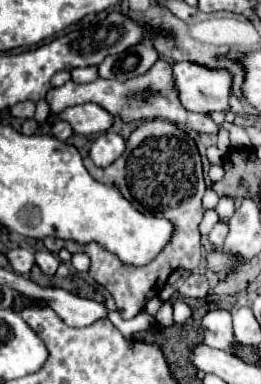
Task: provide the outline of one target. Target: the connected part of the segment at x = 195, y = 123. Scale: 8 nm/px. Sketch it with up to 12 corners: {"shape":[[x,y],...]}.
{"shape":[[171,64],[127,82],[69,80],[49,90],[51,114],[93,102],[121,122],[167,118],[215,134],[211,114],[179,104]]}

